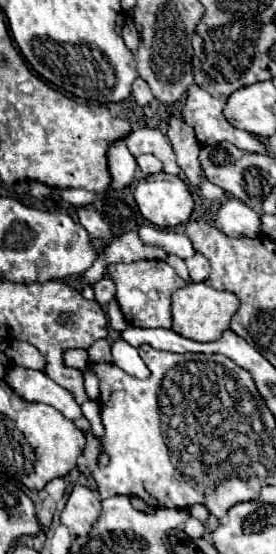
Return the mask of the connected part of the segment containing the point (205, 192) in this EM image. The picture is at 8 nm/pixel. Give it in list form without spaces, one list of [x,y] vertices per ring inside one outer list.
[[[201,172],[201,196],[225,196],[225,190],[217,188],[215,184],[211,184],[205,176],[205,172]]]

